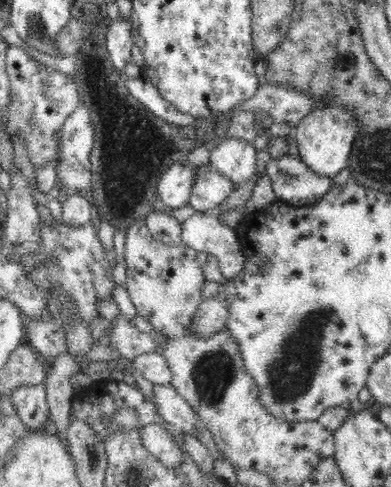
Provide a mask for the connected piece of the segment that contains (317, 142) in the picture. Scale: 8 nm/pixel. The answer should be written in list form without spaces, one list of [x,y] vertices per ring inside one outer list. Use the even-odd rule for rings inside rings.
[[[334,105],[313,109],[294,127],[294,132],[301,160],[312,172],[324,177],[334,177],[346,167],[354,137],[359,134],[359,125],[345,107]]]

